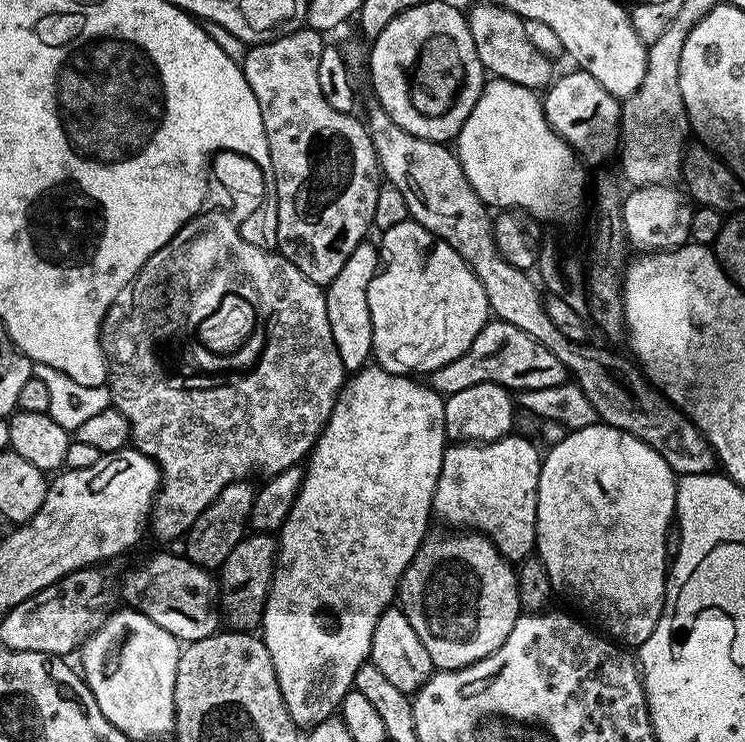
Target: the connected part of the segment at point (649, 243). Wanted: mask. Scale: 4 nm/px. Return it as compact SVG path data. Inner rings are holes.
M663 184L632 188L629 193L624 196L622 222L627 243L632 248L649 252L668 252L672 248L681 248L683 244L691 241L690 218L694 204L687 191L670 184Z

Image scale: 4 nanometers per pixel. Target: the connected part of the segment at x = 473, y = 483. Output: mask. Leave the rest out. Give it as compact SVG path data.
M513 434L487 442L449 443L432 499L435 519L449 524L452 530L471 530L487 536L509 562L533 555L542 463L542 452L534 445L531 439Z

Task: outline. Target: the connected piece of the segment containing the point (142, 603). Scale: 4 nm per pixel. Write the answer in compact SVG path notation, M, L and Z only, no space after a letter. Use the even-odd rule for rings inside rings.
M156 552L144 568L132 568L124 576L124 600L123 603L130 608L137 608L150 622L158 622L166 634L174 634L174 638L181 642L201 640L207 636L213 636L221 631L222 616L217 608L218 584L213 573L207 568L201 568L199 564L190 562L187 556L172 552Z

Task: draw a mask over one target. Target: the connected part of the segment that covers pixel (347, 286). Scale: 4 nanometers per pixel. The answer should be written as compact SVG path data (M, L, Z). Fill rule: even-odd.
M365 242L354 246L354 254L346 258L346 266L338 270L338 278L326 285L326 318L330 318L330 334L338 346L338 358L346 370L359 370L372 356L372 323L368 305L368 287L380 270L380 253L377 245Z

